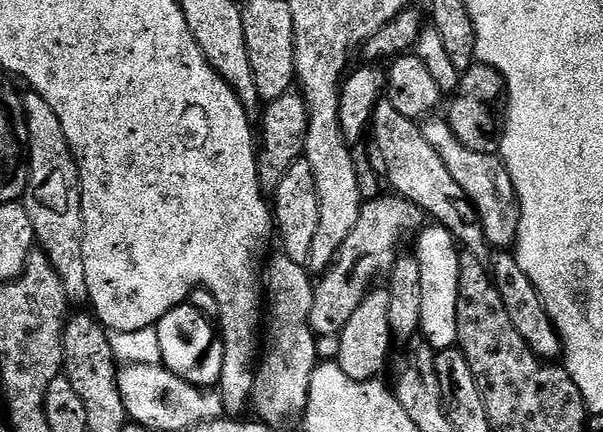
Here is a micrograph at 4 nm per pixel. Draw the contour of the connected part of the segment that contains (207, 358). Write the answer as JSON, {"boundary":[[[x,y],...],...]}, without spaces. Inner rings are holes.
{"boundary":[[[190,302],[179,304],[155,327],[157,340],[157,354],[162,366],[172,371],[177,377],[181,377],[189,385],[204,389],[215,389],[219,386],[219,378],[223,372],[223,340],[211,328],[211,323],[198,311],[191,307]]]}

